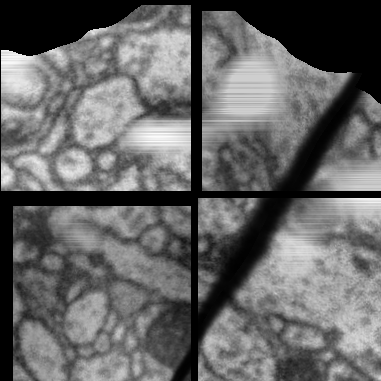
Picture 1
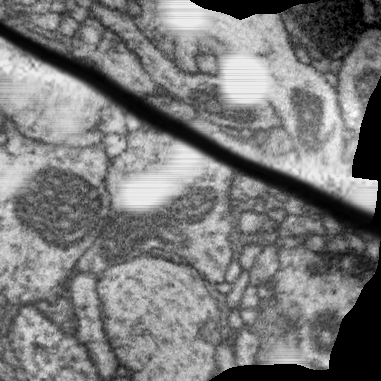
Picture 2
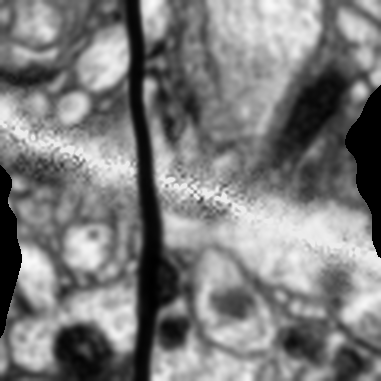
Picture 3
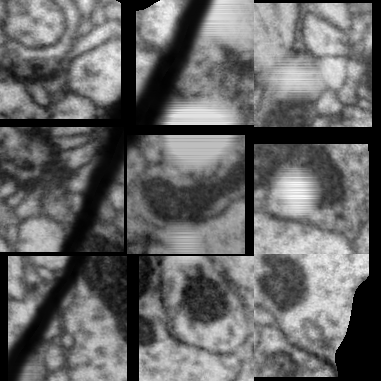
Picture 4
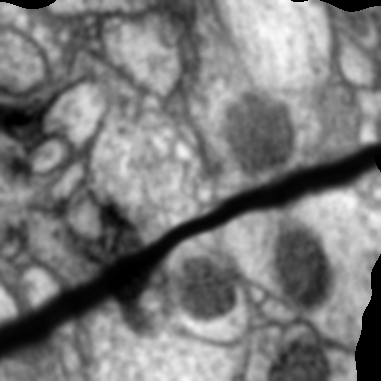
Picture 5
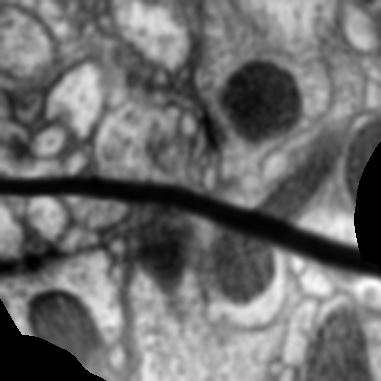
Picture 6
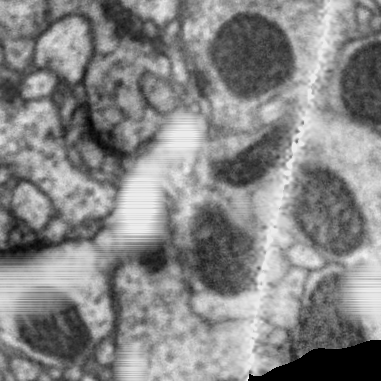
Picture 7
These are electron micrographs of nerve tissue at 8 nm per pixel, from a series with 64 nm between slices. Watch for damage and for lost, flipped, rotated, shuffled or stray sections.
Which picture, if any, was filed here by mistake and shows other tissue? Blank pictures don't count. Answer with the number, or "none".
2

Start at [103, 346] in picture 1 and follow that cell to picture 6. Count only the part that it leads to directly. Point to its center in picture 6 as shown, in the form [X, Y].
[77, 239]

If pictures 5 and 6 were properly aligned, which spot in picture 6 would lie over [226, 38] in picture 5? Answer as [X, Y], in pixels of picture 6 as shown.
[234, 15]

